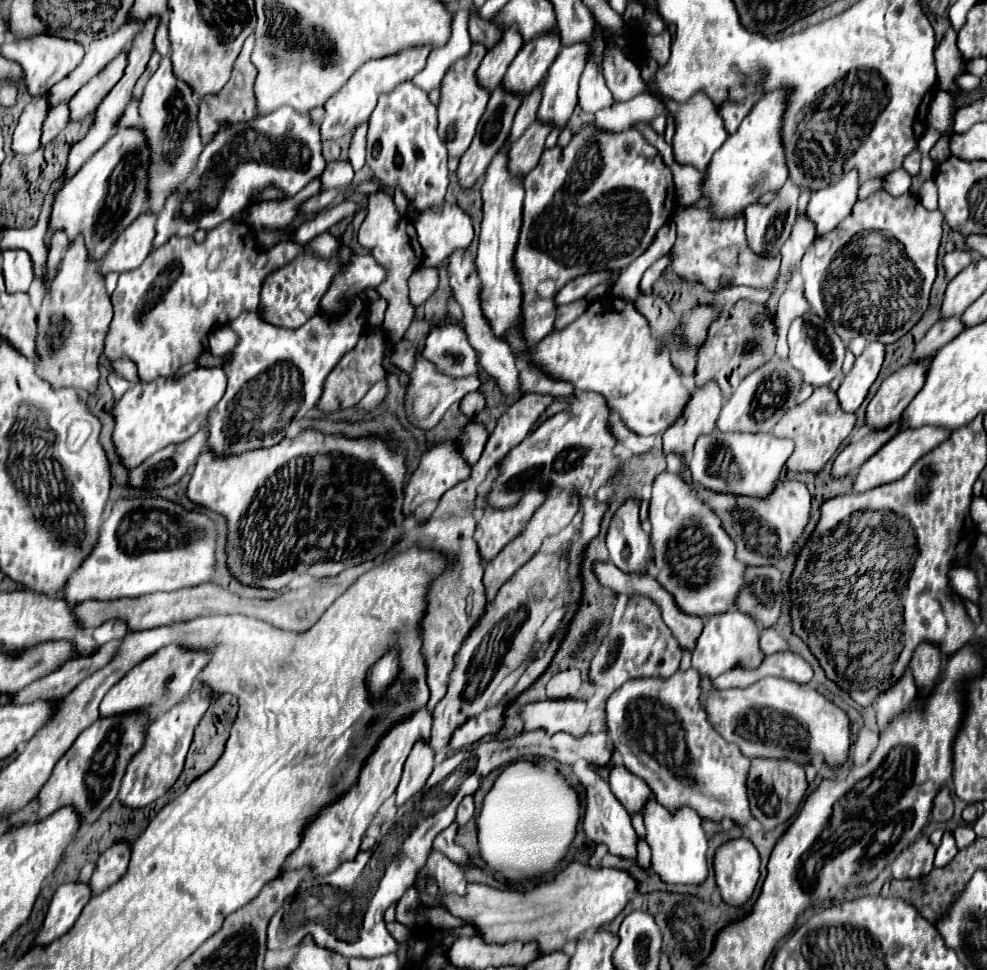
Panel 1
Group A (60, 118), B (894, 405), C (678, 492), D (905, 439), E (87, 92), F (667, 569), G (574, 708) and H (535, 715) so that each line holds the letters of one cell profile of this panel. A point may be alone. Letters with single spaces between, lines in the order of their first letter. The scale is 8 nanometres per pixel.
A
B
C F
D
E
G H

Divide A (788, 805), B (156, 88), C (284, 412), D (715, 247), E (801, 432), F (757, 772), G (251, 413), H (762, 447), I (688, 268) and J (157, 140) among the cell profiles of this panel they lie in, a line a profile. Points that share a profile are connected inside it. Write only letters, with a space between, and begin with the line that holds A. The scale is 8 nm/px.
A F
B J
C G
D I
E
H

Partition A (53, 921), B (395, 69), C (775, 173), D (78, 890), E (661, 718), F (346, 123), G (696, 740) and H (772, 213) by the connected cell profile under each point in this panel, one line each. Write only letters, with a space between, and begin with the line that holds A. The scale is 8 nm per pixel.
A D
B F
C
E G
H

